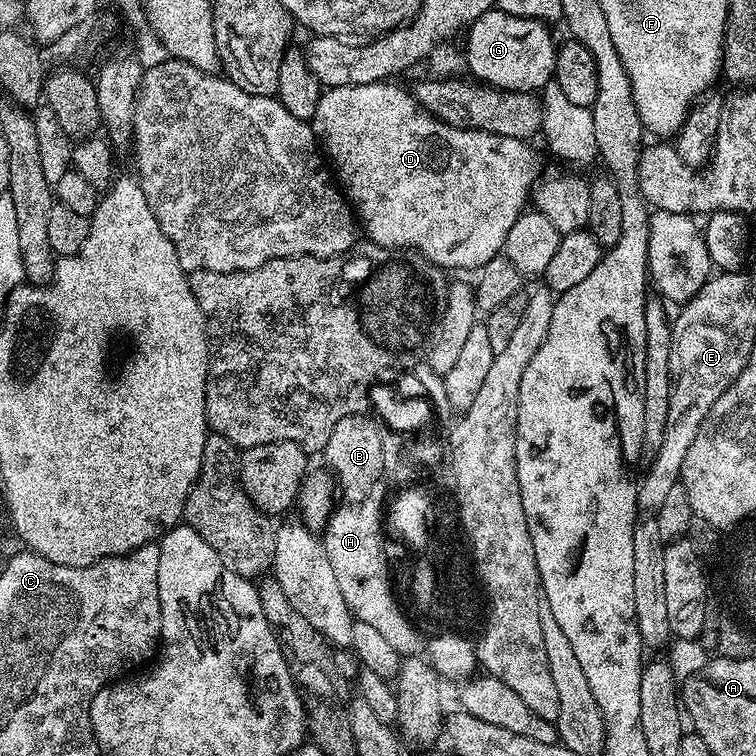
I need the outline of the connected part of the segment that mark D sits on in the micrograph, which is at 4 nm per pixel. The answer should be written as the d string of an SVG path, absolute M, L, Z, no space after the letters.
M396 82L338 86L321 91L318 110L310 123L334 168L336 163L339 187L354 205L363 235L365 232L371 243L383 248L415 250L445 270L479 270L490 258L501 255L506 234L510 234L510 226L525 211L530 189L538 180L531 143L450 126L425 112L415 95L409 89L407 92L399 88Z

